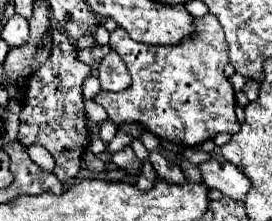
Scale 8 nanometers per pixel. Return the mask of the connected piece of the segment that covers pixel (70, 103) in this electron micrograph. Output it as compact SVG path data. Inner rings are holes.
M53 33L53 51L43 67L39 67L25 87L25 99L21 109L19 141L23 145L39 143L55 159L55 175L61 183L71 183L81 169L81 155L89 145L89 133L85 127L83 93L81 83L91 75L91 67L77 61L77 49L71 45L65 33Z

